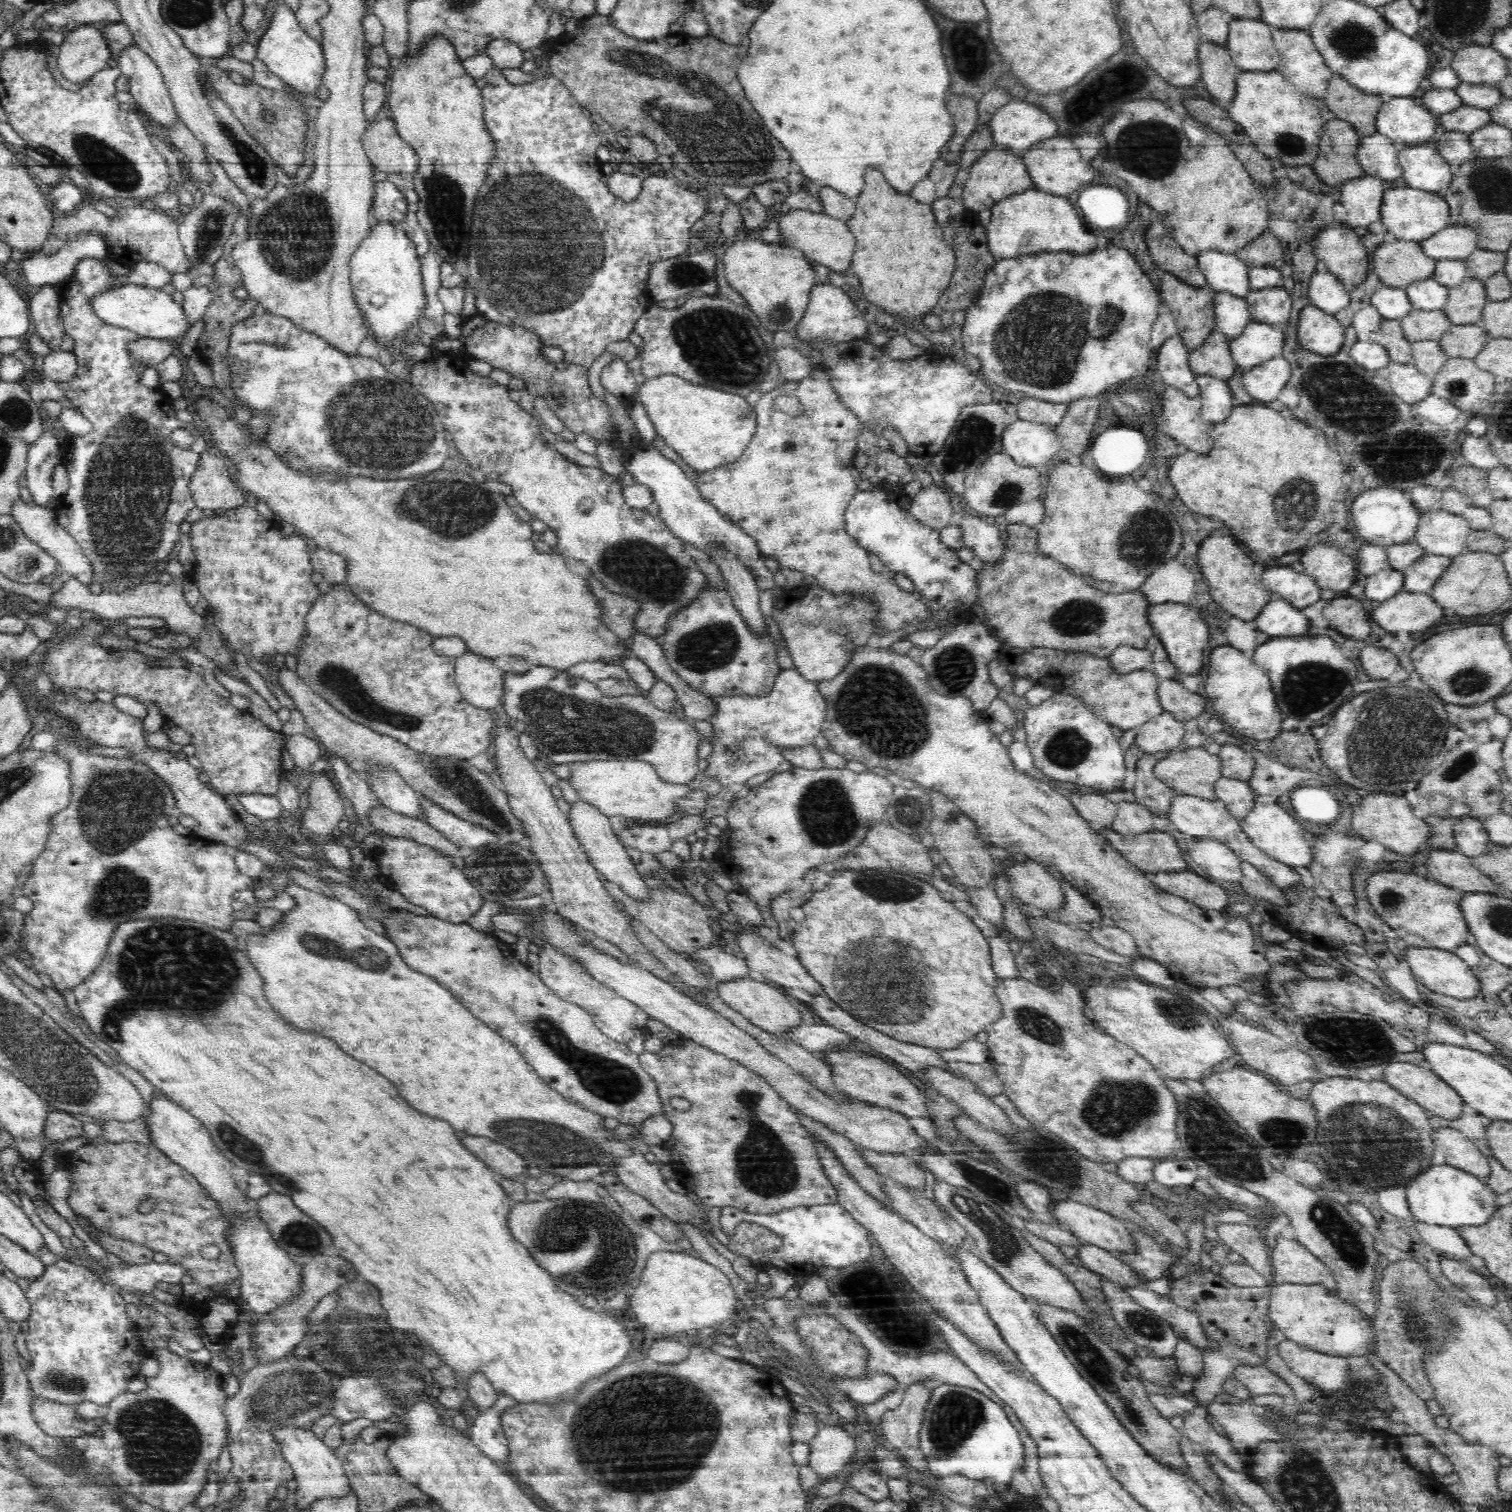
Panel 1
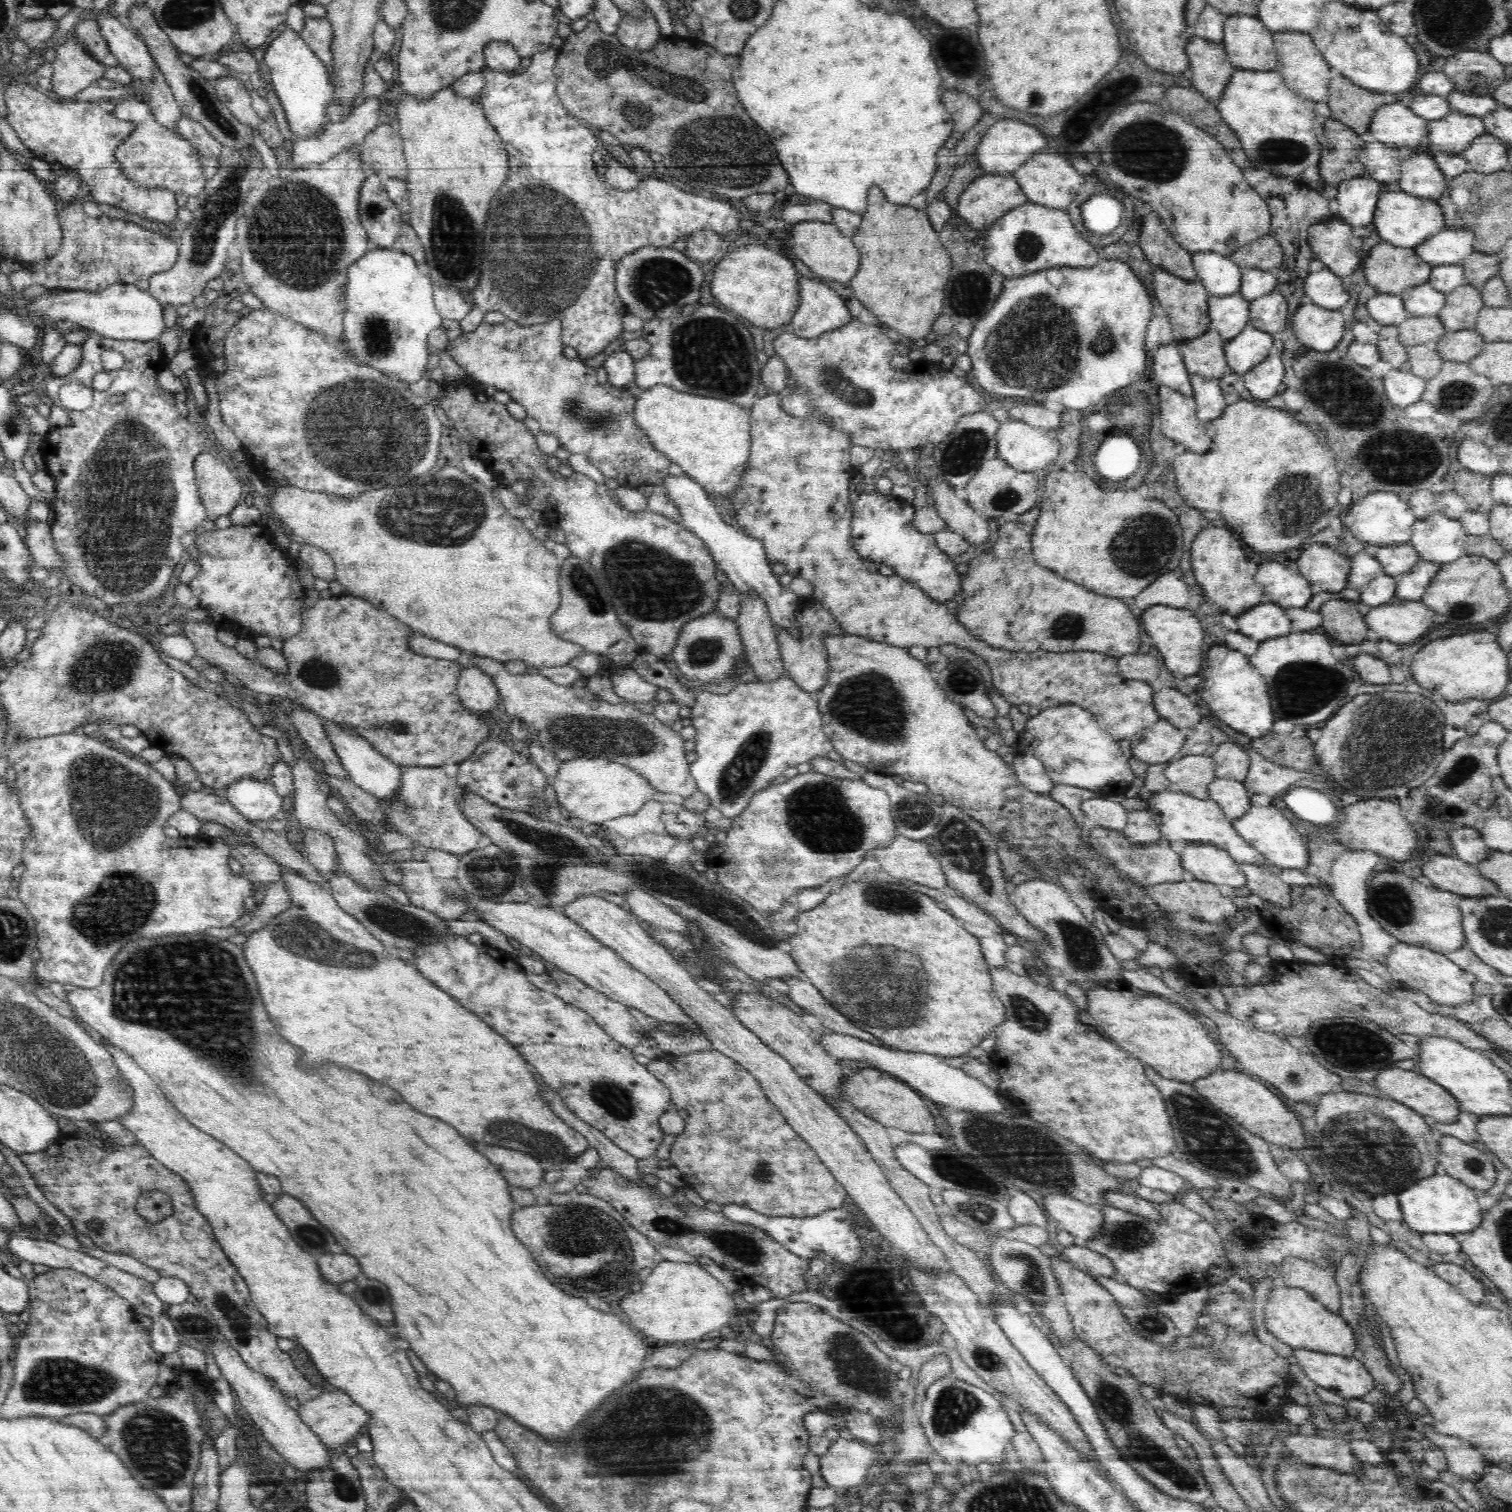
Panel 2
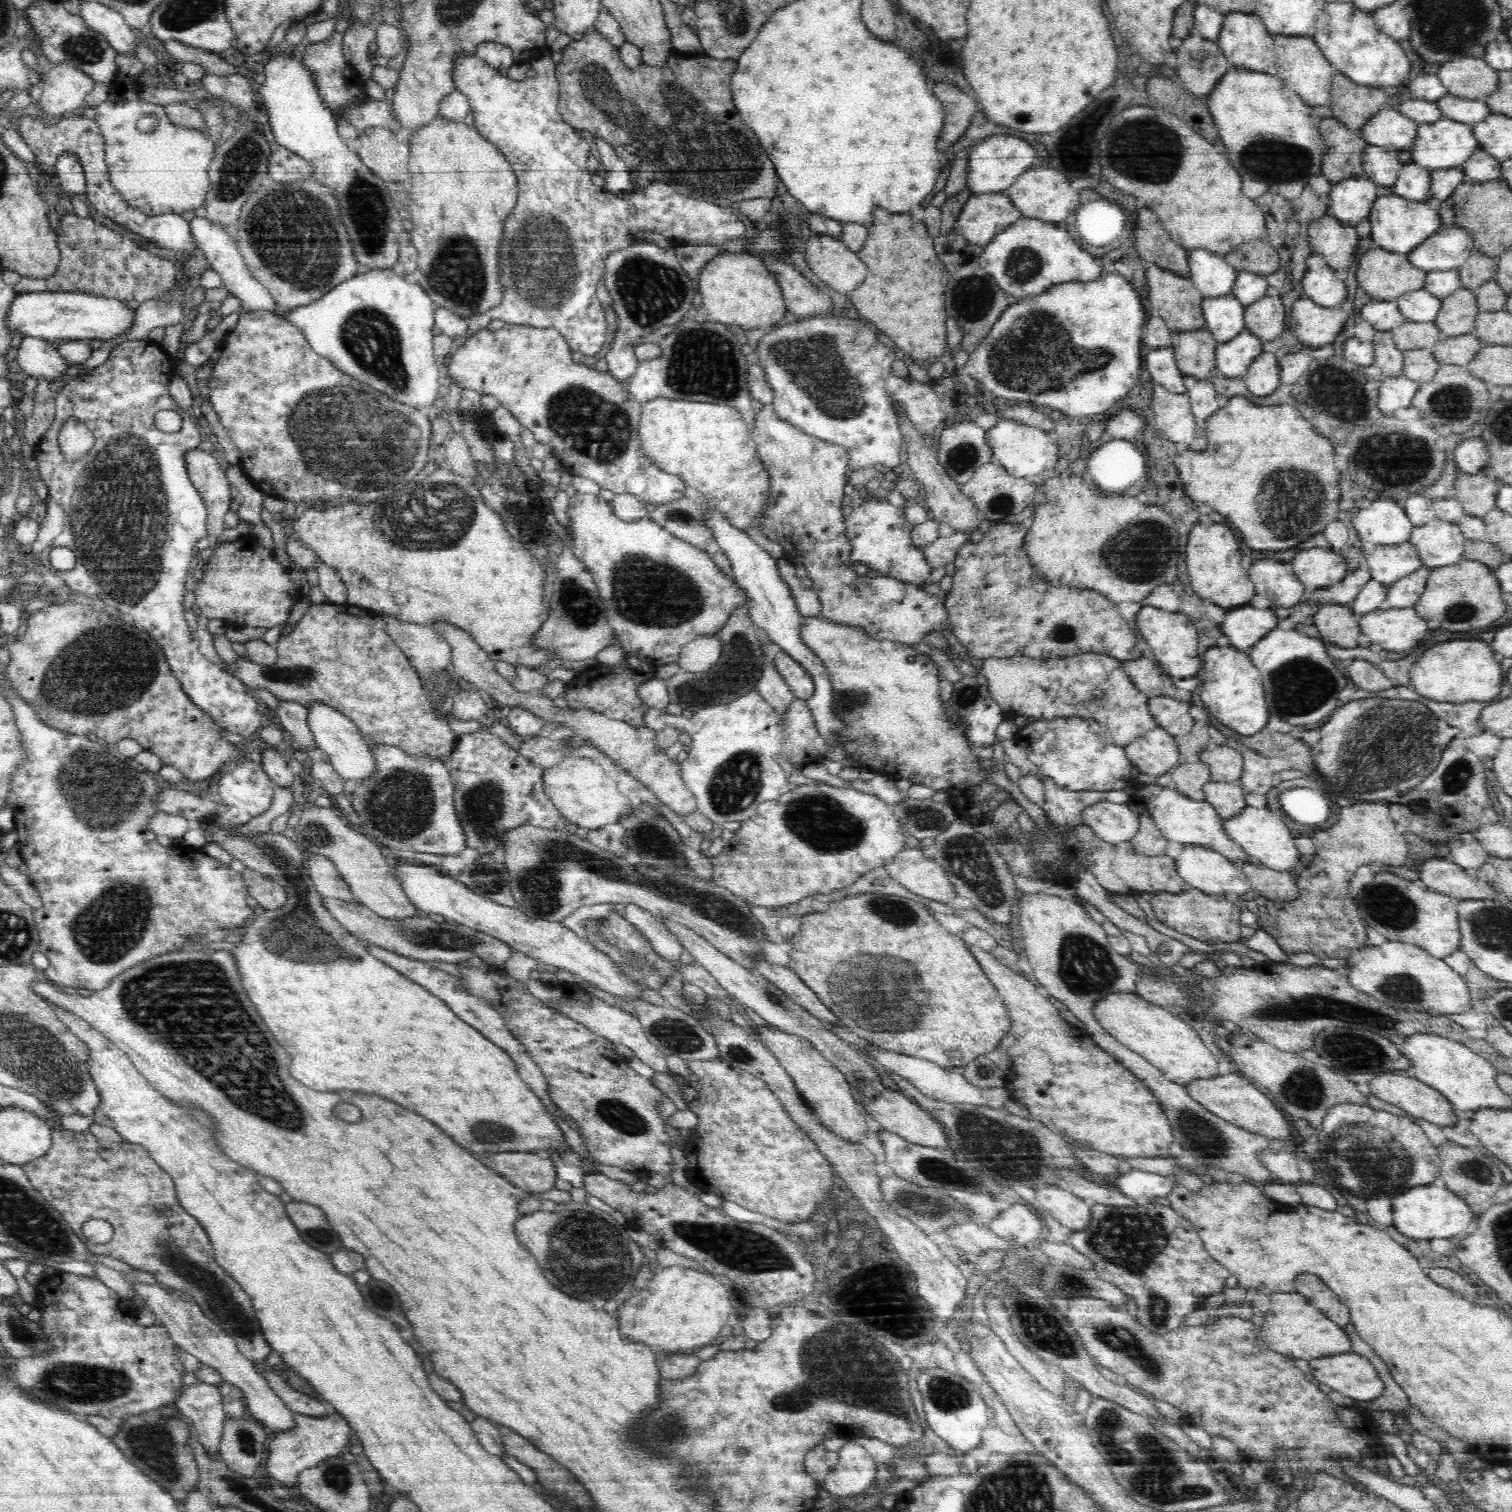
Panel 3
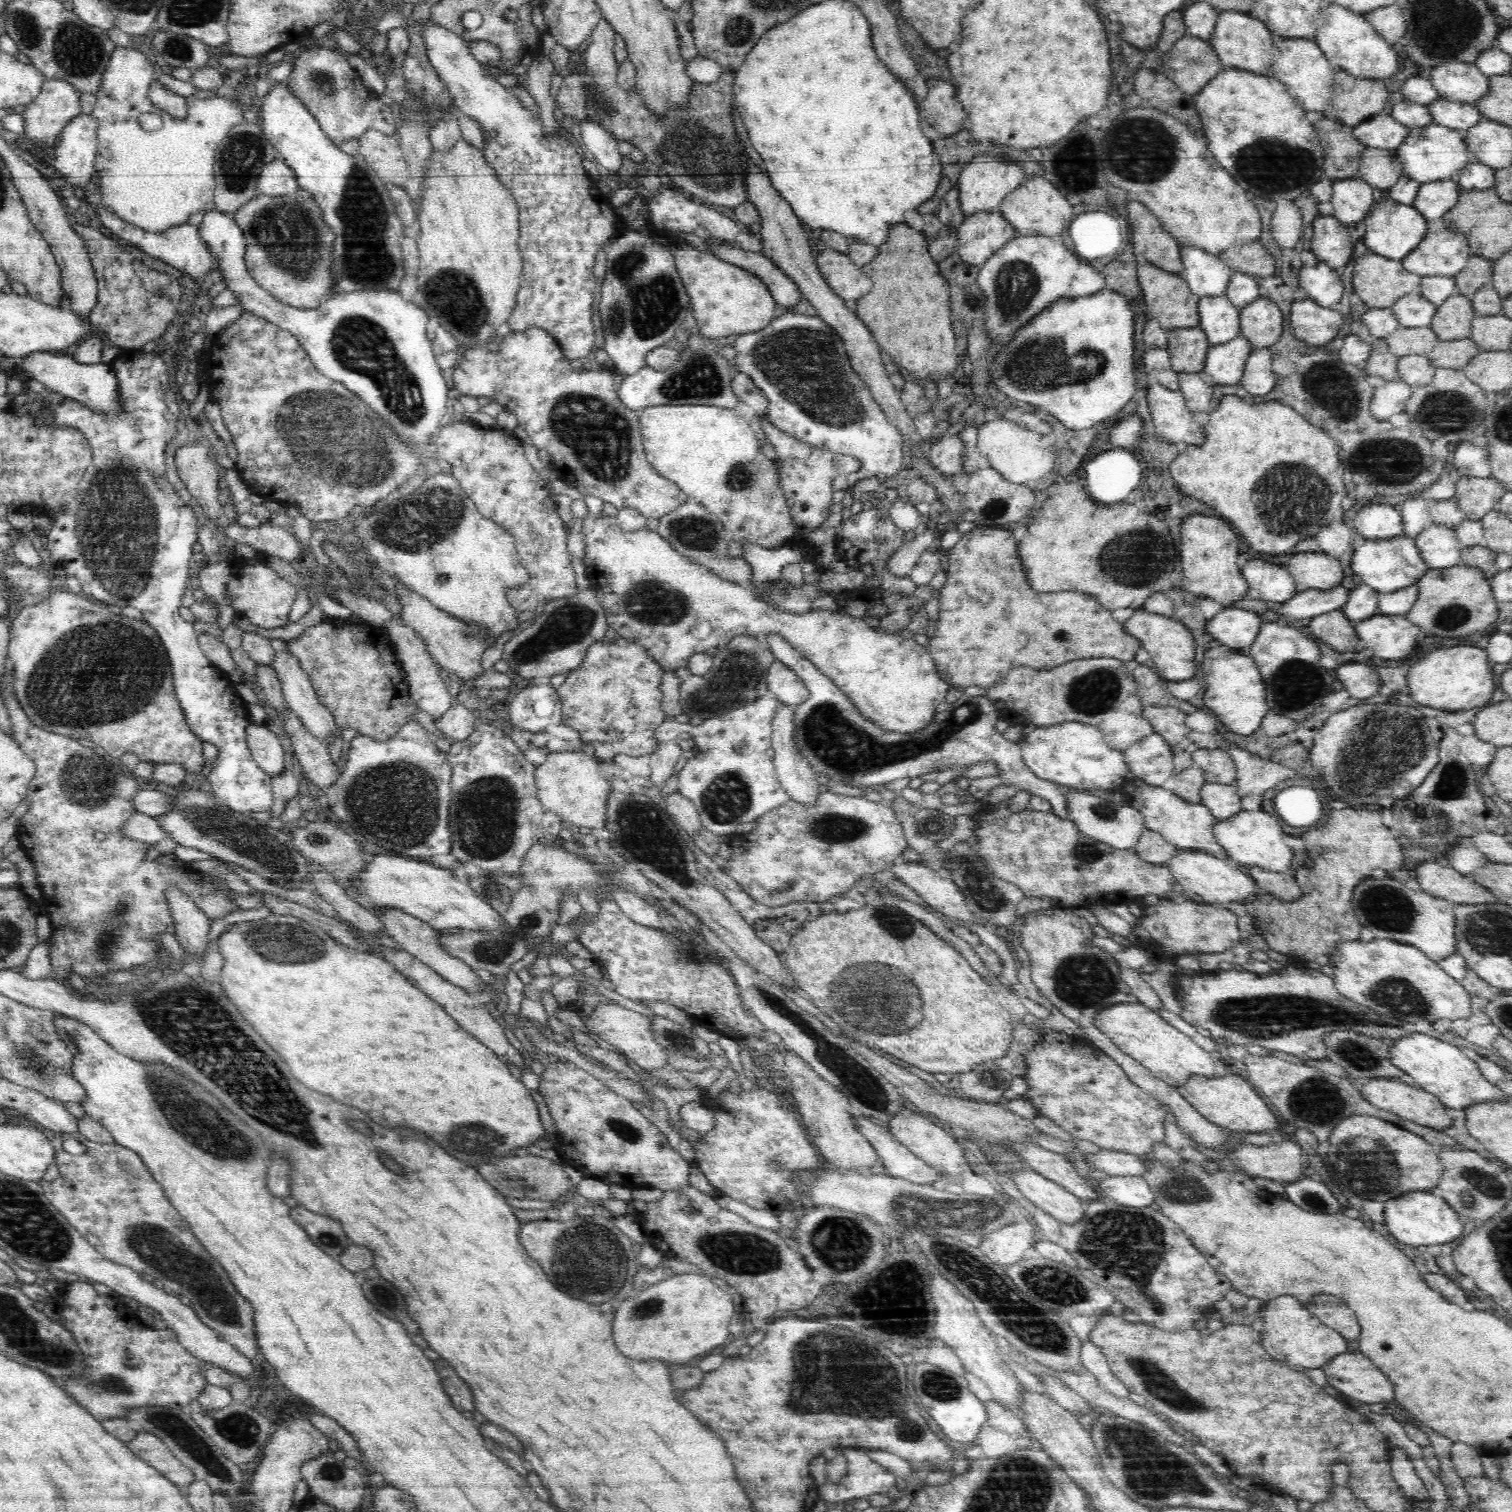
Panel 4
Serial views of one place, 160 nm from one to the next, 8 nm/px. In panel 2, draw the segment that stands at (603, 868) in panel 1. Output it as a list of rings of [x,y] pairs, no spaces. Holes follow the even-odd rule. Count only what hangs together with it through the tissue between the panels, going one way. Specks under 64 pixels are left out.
[[[636,887],[628,890],[625,897],[630,906],[630,912],[645,925],[676,932],[688,940],[696,940],[690,934],[689,921],[653,896],[648,895],[645,890]]]

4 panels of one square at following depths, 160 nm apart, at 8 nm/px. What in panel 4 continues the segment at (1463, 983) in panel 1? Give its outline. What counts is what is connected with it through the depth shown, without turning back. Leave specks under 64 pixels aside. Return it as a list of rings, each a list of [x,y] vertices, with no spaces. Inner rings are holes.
[[[1392,940],[1340,942],[1330,953],[1329,966],[1334,972],[1334,986],[1342,996],[1380,1016],[1408,1023],[1433,1023],[1477,1014],[1470,1008],[1472,996],[1461,981],[1446,974],[1424,952],[1411,945]]]

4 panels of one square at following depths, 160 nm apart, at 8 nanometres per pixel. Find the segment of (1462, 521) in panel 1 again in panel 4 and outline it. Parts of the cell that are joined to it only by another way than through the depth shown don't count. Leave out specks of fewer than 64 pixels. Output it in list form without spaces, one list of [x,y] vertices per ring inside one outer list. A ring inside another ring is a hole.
[[[1432,524],[1414,538],[1423,561],[1430,569],[1446,568],[1460,563],[1463,548],[1452,527]]]

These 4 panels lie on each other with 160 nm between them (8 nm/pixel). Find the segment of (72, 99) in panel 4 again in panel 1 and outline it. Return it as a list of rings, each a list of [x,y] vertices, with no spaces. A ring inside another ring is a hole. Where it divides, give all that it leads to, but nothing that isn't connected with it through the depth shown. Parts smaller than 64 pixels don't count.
[[[82,24],[65,37],[53,65],[60,69],[68,82],[76,84],[108,67],[110,57],[101,25]]]

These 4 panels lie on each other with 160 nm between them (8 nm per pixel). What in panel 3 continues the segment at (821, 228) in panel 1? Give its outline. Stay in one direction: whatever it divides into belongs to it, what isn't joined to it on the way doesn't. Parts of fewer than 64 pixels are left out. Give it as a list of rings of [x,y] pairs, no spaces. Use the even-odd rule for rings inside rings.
[[[815,231],[805,240],[805,262],[834,291],[849,293],[866,280],[867,266],[841,240]]]

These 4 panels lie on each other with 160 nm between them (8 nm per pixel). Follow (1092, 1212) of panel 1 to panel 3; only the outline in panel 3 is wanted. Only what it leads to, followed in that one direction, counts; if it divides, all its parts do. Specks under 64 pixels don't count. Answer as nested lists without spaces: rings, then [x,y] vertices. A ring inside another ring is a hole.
[[[1058,1185],[1041,1186],[1035,1192],[1035,1203],[1071,1231],[1082,1230],[1091,1219],[1091,1207],[1085,1199]]]

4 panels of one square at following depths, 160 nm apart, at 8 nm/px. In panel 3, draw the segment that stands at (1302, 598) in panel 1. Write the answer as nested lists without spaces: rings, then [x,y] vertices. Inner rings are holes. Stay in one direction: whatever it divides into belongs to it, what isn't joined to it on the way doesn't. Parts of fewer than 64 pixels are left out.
[[[1256,560],[1247,573],[1252,584],[1256,584],[1257,594],[1264,594],[1274,605],[1290,608],[1302,602],[1304,584],[1298,580],[1293,572],[1290,561],[1276,562],[1276,560]]]

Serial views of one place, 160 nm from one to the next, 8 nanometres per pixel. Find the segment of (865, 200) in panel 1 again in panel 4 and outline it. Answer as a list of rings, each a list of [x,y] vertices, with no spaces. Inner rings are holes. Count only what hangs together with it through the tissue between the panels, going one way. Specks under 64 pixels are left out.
[[[905,222],[892,224],[888,228],[886,242],[878,246],[876,258],[861,267],[872,280],[873,286],[870,294],[856,300],[855,314],[907,379],[924,382],[946,377],[949,381],[956,381],[961,371],[958,369],[958,355],[955,353],[956,336],[952,326],[949,284],[940,276],[938,264],[931,259],[928,245],[929,242],[921,231]]]

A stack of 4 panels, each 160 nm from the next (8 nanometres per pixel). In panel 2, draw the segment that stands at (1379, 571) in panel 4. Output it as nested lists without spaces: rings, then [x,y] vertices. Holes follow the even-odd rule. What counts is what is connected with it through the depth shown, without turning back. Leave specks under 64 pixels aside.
[[[1409,542],[1379,547],[1375,557],[1383,568],[1382,573],[1388,576],[1404,574],[1420,560],[1416,549]]]

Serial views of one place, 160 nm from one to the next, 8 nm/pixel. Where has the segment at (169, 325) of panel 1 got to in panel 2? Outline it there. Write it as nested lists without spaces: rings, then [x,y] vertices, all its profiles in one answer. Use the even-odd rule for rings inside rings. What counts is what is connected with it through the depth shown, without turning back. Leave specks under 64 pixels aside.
[[[112,284],[104,290],[60,291],[33,297],[25,308],[26,317],[35,323],[74,323],[84,331],[122,341],[146,341],[159,338],[167,331],[163,320],[164,307],[149,291],[144,292],[133,284]]]

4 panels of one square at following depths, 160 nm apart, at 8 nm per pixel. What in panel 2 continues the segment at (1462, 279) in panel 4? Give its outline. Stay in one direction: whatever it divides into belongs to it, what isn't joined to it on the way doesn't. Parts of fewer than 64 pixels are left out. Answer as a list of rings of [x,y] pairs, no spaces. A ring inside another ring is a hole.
[[[1474,251],[1459,265],[1463,268],[1465,282],[1472,286],[1481,287],[1489,278],[1497,276],[1500,270],[1501,255],[1486,254]]]

